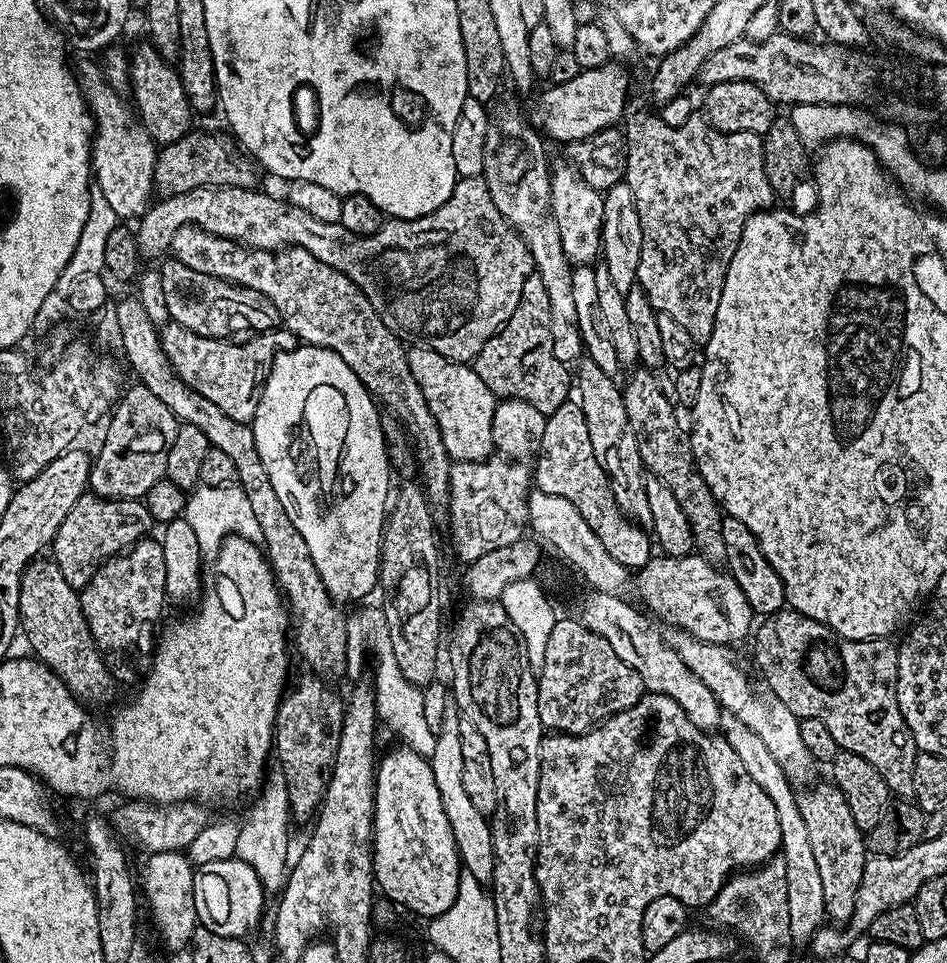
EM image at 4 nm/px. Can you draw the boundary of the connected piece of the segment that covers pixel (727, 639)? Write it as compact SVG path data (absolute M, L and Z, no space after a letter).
M700 554L657 555L649 560L646 567L635 573L636 592L644 599L643 607L649 613L657 612L677 629L690 633L702 642L736 646L739 640L744 640L747 636L749 639L753 631L752 607L750 602L746 602L746 594L738 590L738 582L734 582L727 571L720 569L719 572L706 560L709 559Z

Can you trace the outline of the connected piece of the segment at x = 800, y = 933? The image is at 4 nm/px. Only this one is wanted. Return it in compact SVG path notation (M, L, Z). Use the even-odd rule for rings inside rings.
M724 712L720 718L719 731L734 750L734 754L738 754L742 766L746 766L746 774L750 774L750 778L754 778L754 782L758 782L758 786L766 790L770 802L774 802L774 810L778 810L778 852L786 866L786 907L790 910L790 934L797 945L807 945L825 923L826 913L822 878L818 874L818 861L814 859L814 850L810 847L810 834L806 830L806 822L802 819L797 789L792 781L786 778L782 766L778 766L774 754L766 750L766 742L762 742L762 738L751 732L737 716Z

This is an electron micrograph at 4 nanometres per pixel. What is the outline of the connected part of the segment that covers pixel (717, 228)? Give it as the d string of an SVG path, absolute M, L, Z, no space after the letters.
M696 114L677 128L666 126L658 116L652 116L642 121L628 140L624 180L634 190L634 202L642 222L642 254L636 283L657 312L670 314L674 322L689 332L697 346L703 346L714 330L726 270L730 258L734 258L734 250L738 250L744 223L754 213L771 209L774 204L774 193L764 169L761 133L720 132Z

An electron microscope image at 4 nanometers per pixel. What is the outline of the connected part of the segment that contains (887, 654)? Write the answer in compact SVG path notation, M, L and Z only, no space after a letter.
M781 610L775 612L773 616L765 616L763 619L759 621L758 627L754 632L754 640L756 636L756 664L760 667L760 672L764 675L764 680L766 683L767 691L772 692L777 698L784 703L786 706L786 710L790 710L796 715L800 720L805 720L806 718L818 718L818 722L823 722L826 725L826 730L830 730L830 735L834 738L834 742L837 744L839 748L846 752L853 752L854 754L858 754L858 758L866 758L866 762L870 762L870 766L874 766L874 770L878 770L878 774L882 774L882 778L886 778L886 786L888 787L889 793L893 797L896 798L912 798L914 797L914 758L918 754L918 749L916 743L914 742L914 738L910 734L910 730L906 726L906 722L902 718L902 710L898 706L898 698L896 697L896 679L898 678L898 648L895 643L891 644L893 641L888 638L877 638L875 640L847 640L846 638L842 638L841 636L837 636L832 629L827 628L825 624L818 623L814 618L810 618L809 616L803 616L800 612L794 612L791 610Z

